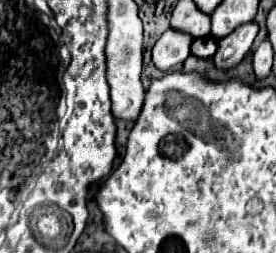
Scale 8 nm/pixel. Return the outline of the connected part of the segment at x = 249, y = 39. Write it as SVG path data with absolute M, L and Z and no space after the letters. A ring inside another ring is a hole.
M248 23L248 25L242 25L242 27L234 29L234 33L230 33L228 37L224 37L224 41L218 41L218 51L214 55L216 69L228 71L228 69L236 67L244 59L244 55L250 51L256 35L258 35L258 25L256 23ZM226 47L234 47L236 53L228 61L222 61L222 53L224 53Z

